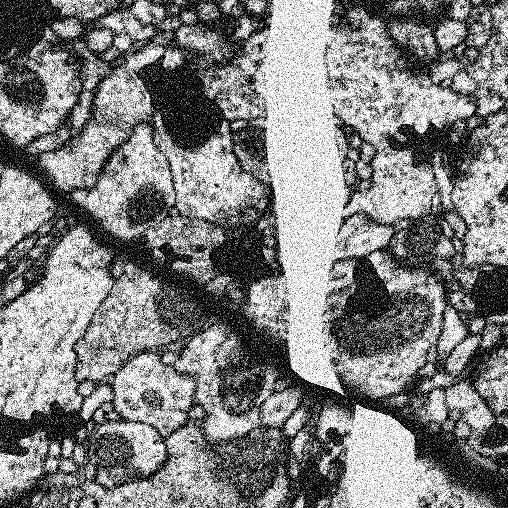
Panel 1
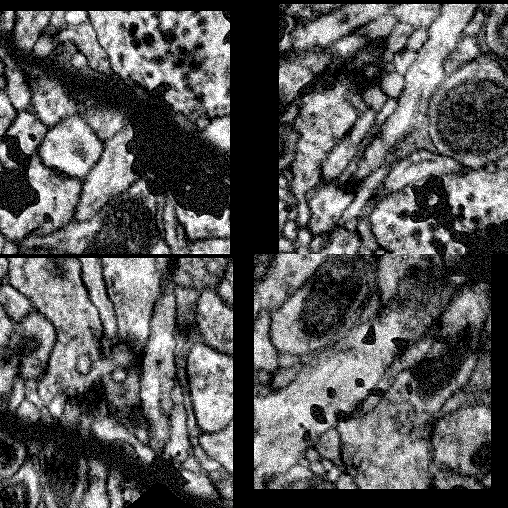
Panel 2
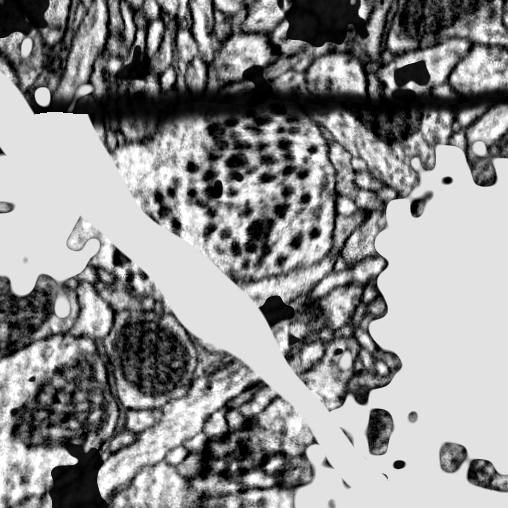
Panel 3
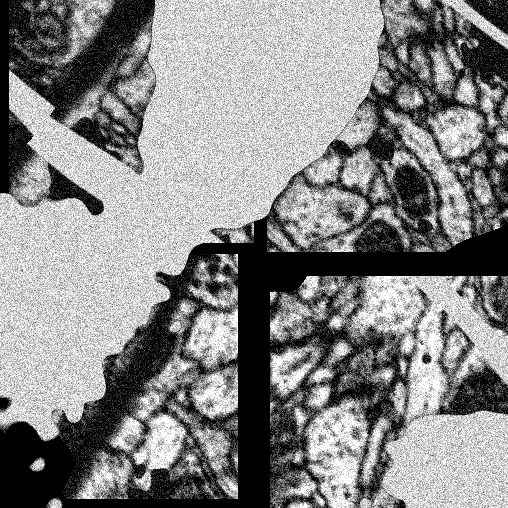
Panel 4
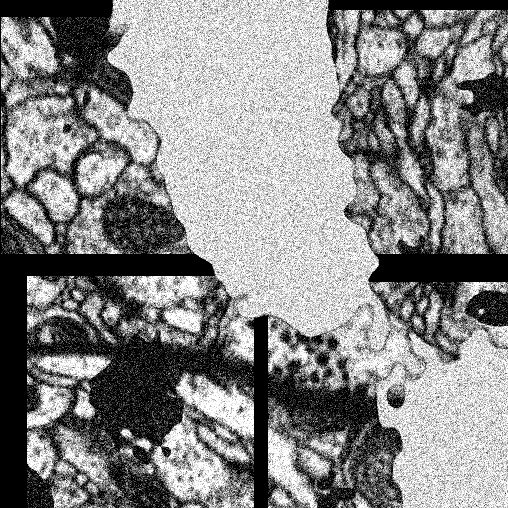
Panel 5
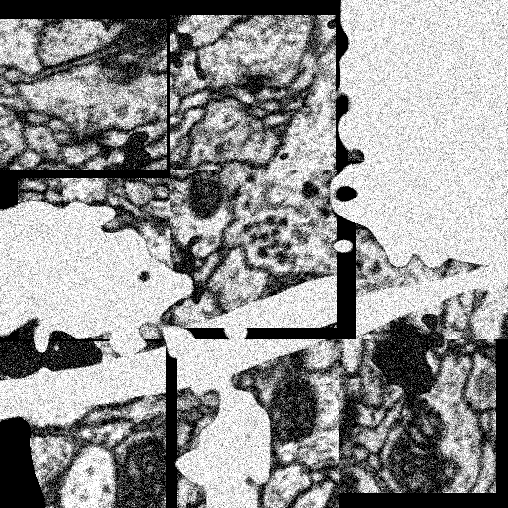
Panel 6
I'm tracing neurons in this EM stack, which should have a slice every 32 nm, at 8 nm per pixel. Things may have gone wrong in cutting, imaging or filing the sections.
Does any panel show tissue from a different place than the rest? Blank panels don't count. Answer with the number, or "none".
1

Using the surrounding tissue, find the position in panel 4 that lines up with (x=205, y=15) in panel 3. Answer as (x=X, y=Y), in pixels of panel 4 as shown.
(x=407, y=136)

